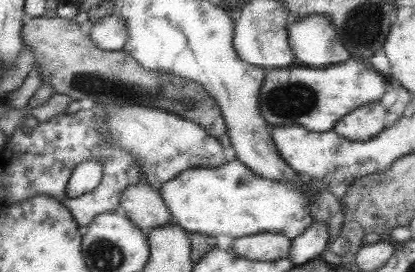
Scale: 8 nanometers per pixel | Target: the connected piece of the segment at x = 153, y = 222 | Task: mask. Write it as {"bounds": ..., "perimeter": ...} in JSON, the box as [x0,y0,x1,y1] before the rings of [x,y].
{"bounds":[118,182,172,235],"perimeter":[[[145,182],[127,186],[123,190],[118,211],[129,217],[147,235],[159,226],[172,223],[161,194]]]}

